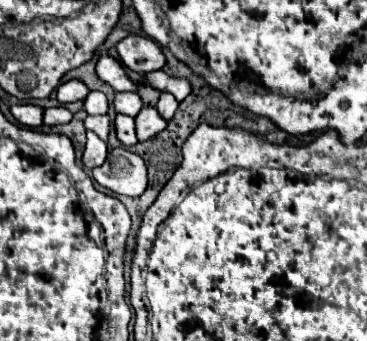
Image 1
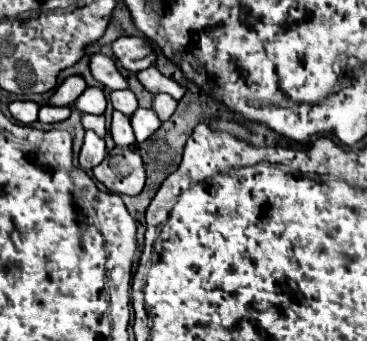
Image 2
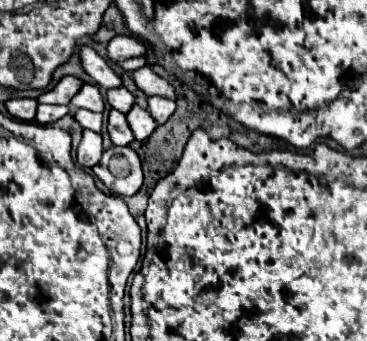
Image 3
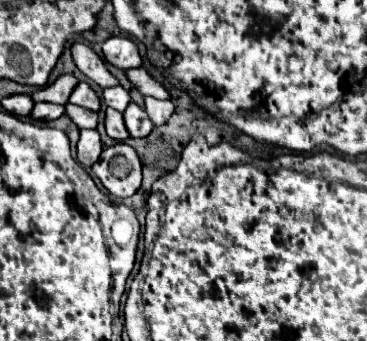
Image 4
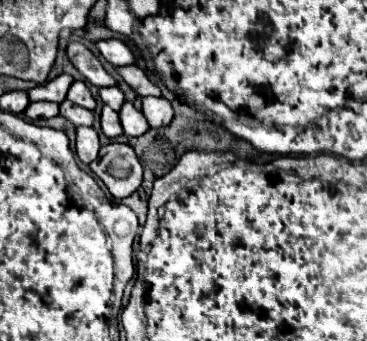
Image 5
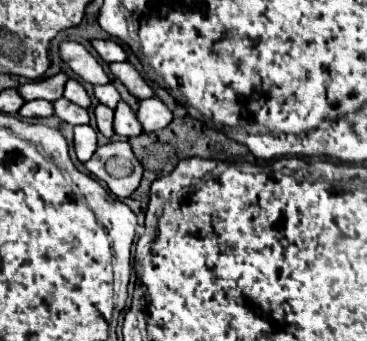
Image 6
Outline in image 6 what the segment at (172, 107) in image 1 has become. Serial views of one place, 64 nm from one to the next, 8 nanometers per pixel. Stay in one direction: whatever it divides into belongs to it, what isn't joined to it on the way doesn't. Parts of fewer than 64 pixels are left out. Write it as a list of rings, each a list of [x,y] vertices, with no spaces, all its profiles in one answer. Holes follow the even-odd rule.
[[[152,96],[144,102],[140,102],[138,120],[144,126],[144,132],[154,132],[154,130],[166,128],[172,122],[172,112],[158,96]]]

